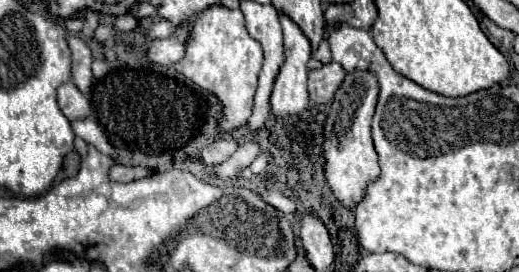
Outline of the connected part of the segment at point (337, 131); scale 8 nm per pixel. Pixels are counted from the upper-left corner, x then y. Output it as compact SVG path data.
M347 73L345 81L335 93L335 99L327 115L327 123L323 127L321 157L325 181L333 195L339 199L339 203L347 209L355 209L359 205L359 201L365 197L367 185L379 179L381 173L371 139L371 119L375 113L377 95L379 85L373 73Z

